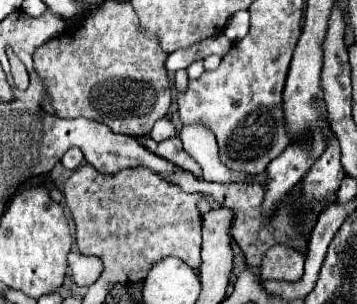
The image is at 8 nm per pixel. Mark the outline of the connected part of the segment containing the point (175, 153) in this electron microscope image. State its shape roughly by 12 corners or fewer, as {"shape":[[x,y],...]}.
{"shape":[[137,137],[151,153],[201,177],[201,167],[183,151],[179,137],[161,143]]}

